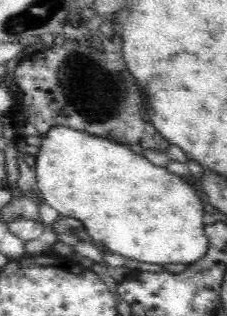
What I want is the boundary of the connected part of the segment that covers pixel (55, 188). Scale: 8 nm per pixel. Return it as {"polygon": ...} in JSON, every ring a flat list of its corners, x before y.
{"polygon":[[66,126,51,127,41,136,42,141,37,155,31,160,36,173,38,189,44,198,44,203,54,208,59,214,70,215,80,219,92,237,94,243,106,243,106,247,136,257,140,262,149,264,186,265,202,258,209,248,209,239,205,234,205,224,202,219,205,210,194,189,188,187,178,175,166,171,164,167,156,167,144,157,132,153,128,147,118,145,118,141,98,139,84,131,78,131]]}

